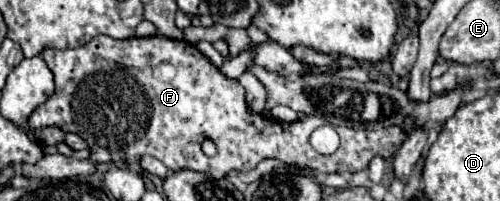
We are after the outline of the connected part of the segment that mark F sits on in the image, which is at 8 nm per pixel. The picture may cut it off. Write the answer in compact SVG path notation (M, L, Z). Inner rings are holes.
M97 35L93 41L89 41L89 43L83 45L83 47L63 49L63 51L61 51L61 49L45 49L45 51L41 53L41 57L45 59L47 67L51 69L51 73L53 73L53 77L55 77L55 93L53 93L43 105L39 105L39 109L35 109L35 113L31 113L27 125L29 125L31 129L39 129L39 127L59 127L59 129L65 131L65 133L75 133L75 135L83 137L83 139L87 141L87 149L89 149L89 153L91 153L89 159L91 159L93 163L119 163L119 161L123 161L123 163L131 165L131 163L137 163L139 157L143 157L143 155L151 155L151 157L157 157L159 161L163 161L171 171L177 171L177 169L193 169L193 171L203 171L203 173L207 173L207 175L211 175L211 177L227 177L231 169L237 169L237 171L245 171L245 173L247 173L247 171L255 169L261 159L277 157L277 159L281 159L283 163L287 163L287 165L295 163L295 165L299 165L299 167L311 167L311 169L315 169L317 173L325 175L325 173L345 173L345 171L353 173L353 171L361 171L361 169L365 169L365 167L369 165L369 161L371 161L375 155L385 157L385 159L393 157L393 155L399 151L399 147L403 145L403 141L405 141L405 133L403 133L399 127L395 127L395 125L389 127L389 129L377 129L377 131L373 131L373 129L355 131L355 129L347 129L347 127L335 127L335 131L337 131L339 137L341 137L341 145L339 145L339 149L337 149L333 155L321 155L321 153L317 153L317 151L311 147L309 135L311 135L313 129L317 129L317 127L323 125L323 119L309 115L305 121L279 123L277 119L251 113L251 111L247 109L245 91L243 91L243 87L239 85L239 81L225 77L211 61L207 61L207 57L203 57L203 53L199 53L199 49L197 49L193 43L169 39L169 37L163 37L163 35L131 37L131 39L113 39L113 37L107 37L107 35ZM203 135L211 137L211 139L217 143L217 155L215 155L215 157L207 157L207 155L201 151L201 139L203 139Z

